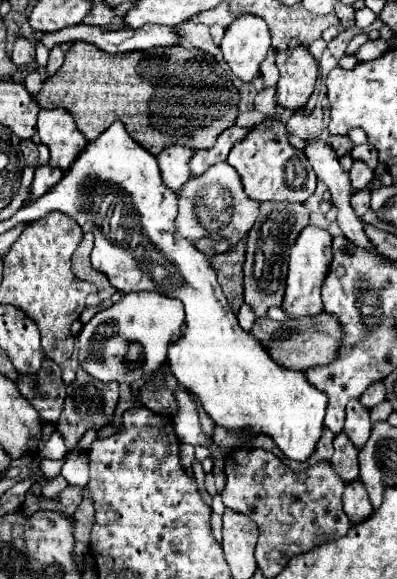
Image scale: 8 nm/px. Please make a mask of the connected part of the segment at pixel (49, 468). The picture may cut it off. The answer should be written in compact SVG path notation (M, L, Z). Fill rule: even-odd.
M62 457L62 459L58 459L58 461L52 461L52 459L42 459L42 461L40 461L42 477L44 477L44 479L54 479L54 477L58 477L58 475L60 475L60 467L62 467L64 459L66 459L66 457Z

